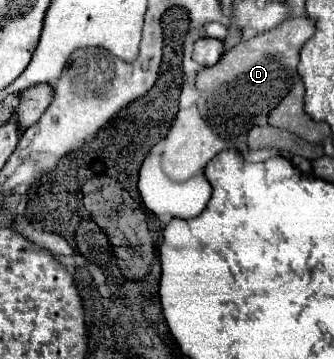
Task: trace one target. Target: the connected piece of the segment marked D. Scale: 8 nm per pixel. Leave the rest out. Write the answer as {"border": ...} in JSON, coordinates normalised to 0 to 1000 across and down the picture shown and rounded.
{"border":[[[919,45],[865,50],[823,84],[746,106],[740,117],[722,117],[704,134],[680,139],[644,184],[620,184],[590,206],[590,301],[608,334],[656,384],[704,401],[757,351],[793,340],[805,312],[895,228],[895,139],[907,117],[937,100],[937,84],[937,61]]]}

